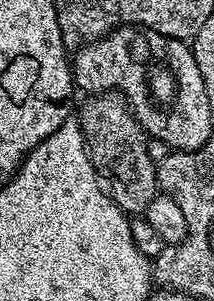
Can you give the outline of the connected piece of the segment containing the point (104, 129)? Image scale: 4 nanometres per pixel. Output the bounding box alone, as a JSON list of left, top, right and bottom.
[77,93,157,215]

